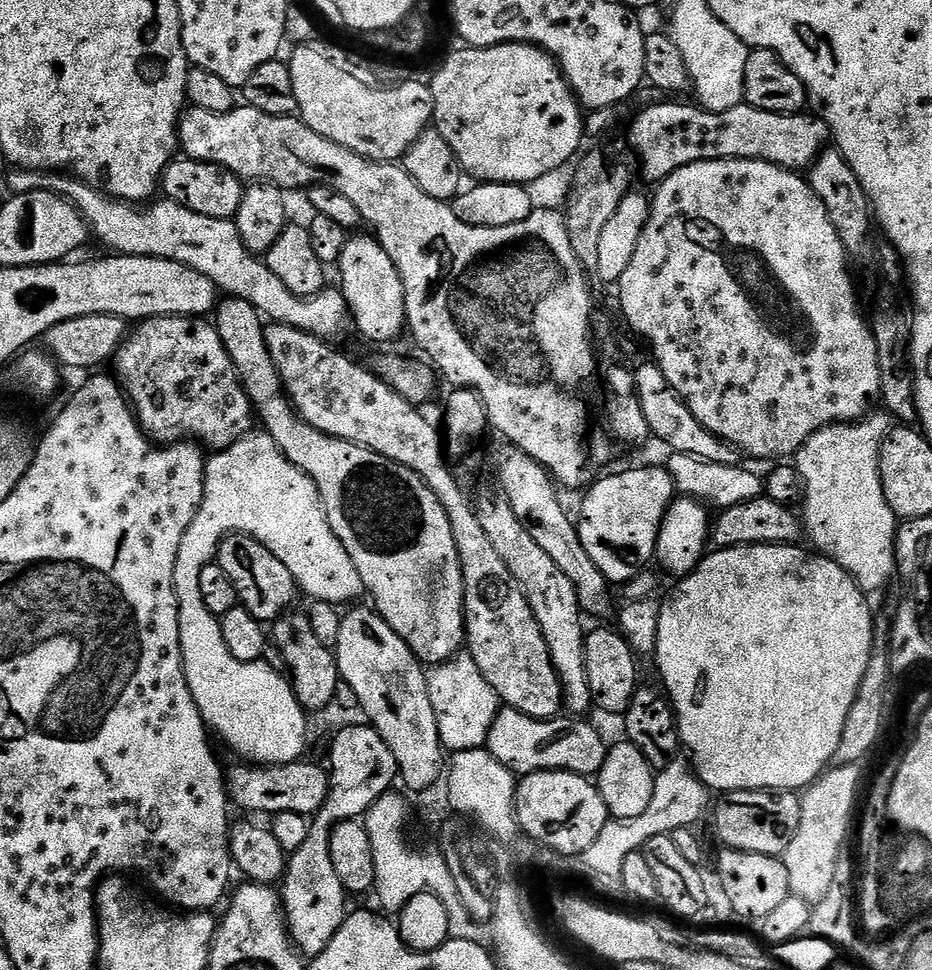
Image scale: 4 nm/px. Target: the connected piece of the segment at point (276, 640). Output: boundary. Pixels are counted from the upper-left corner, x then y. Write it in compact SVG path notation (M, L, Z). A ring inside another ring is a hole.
M296 611L285 612L279 620L271 625L270 640L282 652L284 667L290 677L298 702L309 713L314 713L335 701L336 691L342 683L340 667L336 661L335 651L322 646L322 642L318 642L318 637L314 635L314 629L310 627L307 611Z

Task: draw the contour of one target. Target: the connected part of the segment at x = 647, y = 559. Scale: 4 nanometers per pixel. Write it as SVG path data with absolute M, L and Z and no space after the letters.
M660 466L660 468L628 468L625 472L604 476L596 485L594 484L583 493L584 501L580 504L580 520L578 516L580 541L582 546L586 546L586 554L590 554L590 562L594 562L598 570L602 570L604 577L613 585L624 586L635 581L641 575L639 572L656 559L656 543L660 527L665 514L668 513L668 507L678 496L676 479L668 473L667 467Z

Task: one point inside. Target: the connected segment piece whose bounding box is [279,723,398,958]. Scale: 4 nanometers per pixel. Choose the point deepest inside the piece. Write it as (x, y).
(362, 769)

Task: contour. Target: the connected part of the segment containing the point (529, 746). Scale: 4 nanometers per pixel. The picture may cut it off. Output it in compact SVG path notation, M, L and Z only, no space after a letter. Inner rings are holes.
M501 707L490 726L487 750L513 774L576 772L579 776L595 777L606 762L609 745L584 718L564 719L535 720L513 708Z

